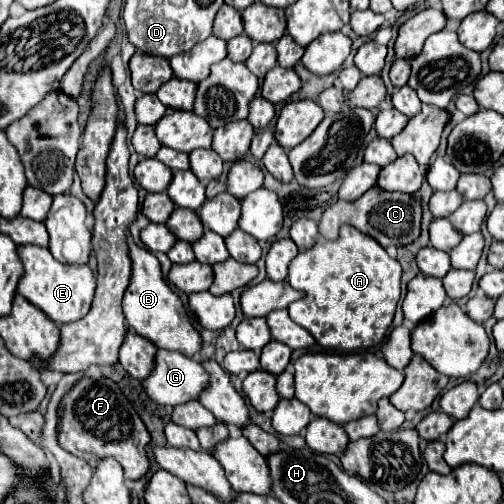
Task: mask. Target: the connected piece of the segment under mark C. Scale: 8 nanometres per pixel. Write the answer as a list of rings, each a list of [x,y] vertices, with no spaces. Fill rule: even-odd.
[[[374,186],[368,192],[364,192],[358,200],[352,202],[338,200],[330,208],[326,208],[318,222],[318,230],[326,240],[336,240],[340,226],[350,224],[360,232],[368,234],[370,238],[378,240],[380,246],[388,248],[388,246],[412,244],[420,236],[420,220],[422,220],[422,206],[418,200],[414,200],[412,194],[384,192],[378,186]]]

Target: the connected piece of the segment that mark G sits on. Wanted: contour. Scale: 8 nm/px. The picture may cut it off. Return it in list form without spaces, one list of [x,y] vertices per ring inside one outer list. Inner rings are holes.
[[[158,350],[156,354],[156,366],[154,372],[150,374],[150,378],[144,380],[144,390],[146,394],[160,406],[180,406],[184,402],[192,402],[198,400],[200,394],[208,388],[210,384],[210,376],[204,370],[204,366],[194,360],[194,358],[186,358],[180,352],[168,352],[168,350]]]

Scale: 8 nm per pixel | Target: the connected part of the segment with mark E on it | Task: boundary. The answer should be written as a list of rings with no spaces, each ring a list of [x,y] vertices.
[[[18,246],[20,260],[24,264],[24,276],[20,278],[18,292],[38,306],[52,322],[56,324],[70,324],[80,318],[84,318],[90,312],[92,300],[94,300],[94,288],[96,288],[96,278],[88,266],[72,266],[72,264],[62,264],[58,262],[48,248],[38,248],[38,246]]]

